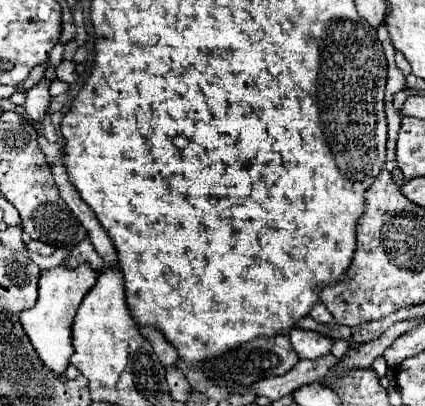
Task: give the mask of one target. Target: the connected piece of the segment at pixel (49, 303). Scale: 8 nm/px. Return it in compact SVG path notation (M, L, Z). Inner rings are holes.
M79 264L77 268L57 266L51 270L43 270L39 276L39 298L37 304L29 310L23 310L21 324L25 334L29 336L35 352L43 360L43 364L59 376L65 376L65 368L69 364L69 356L73 354L71 344L71 324L79 304L83 302L85 294L95 286L97 272L89 264Z

